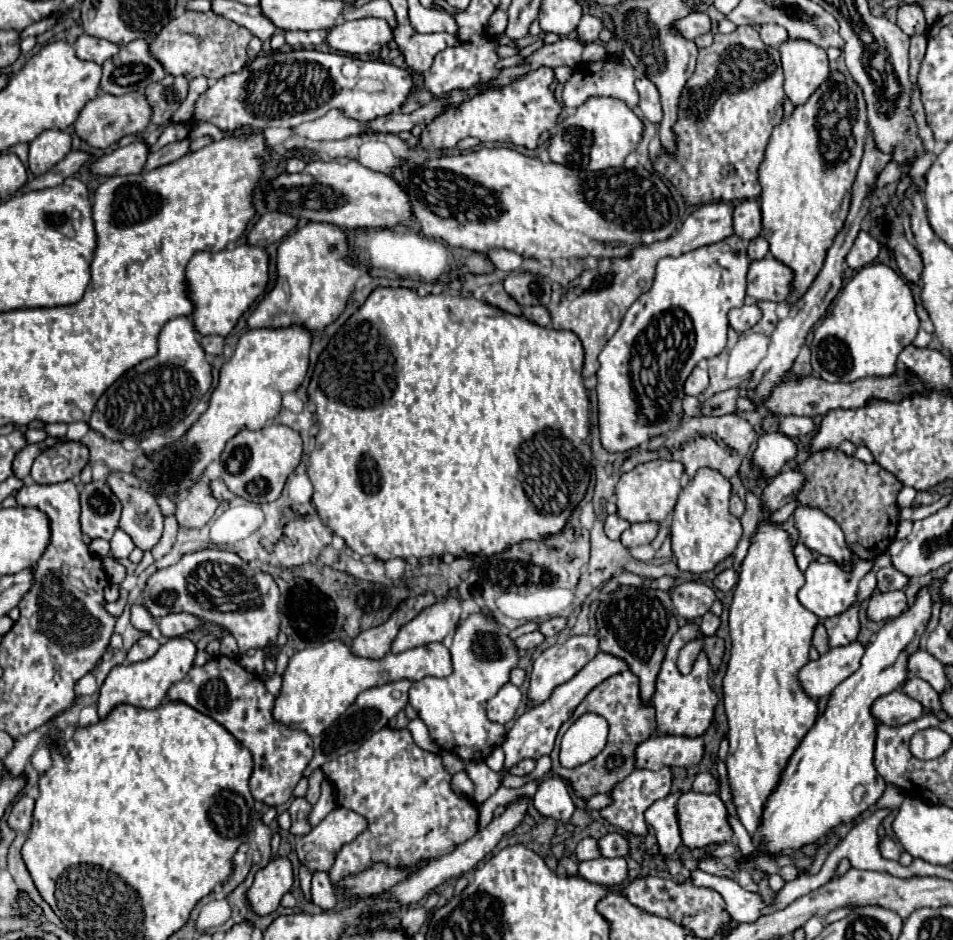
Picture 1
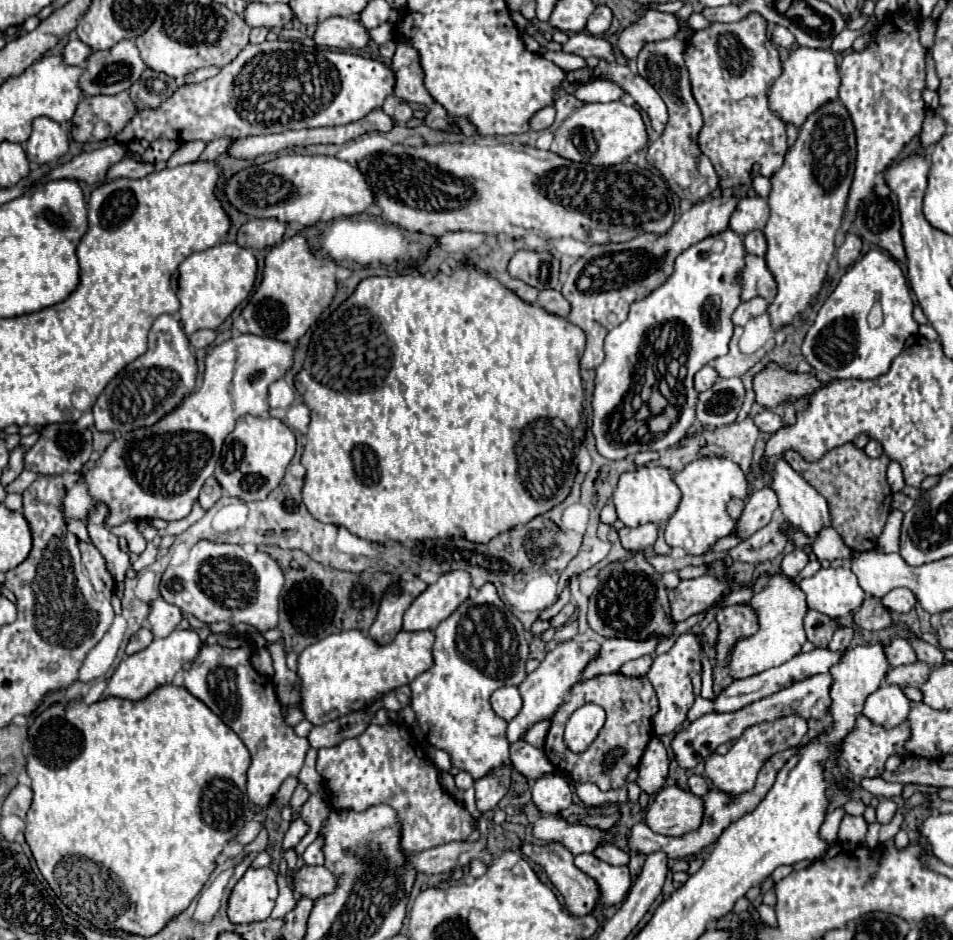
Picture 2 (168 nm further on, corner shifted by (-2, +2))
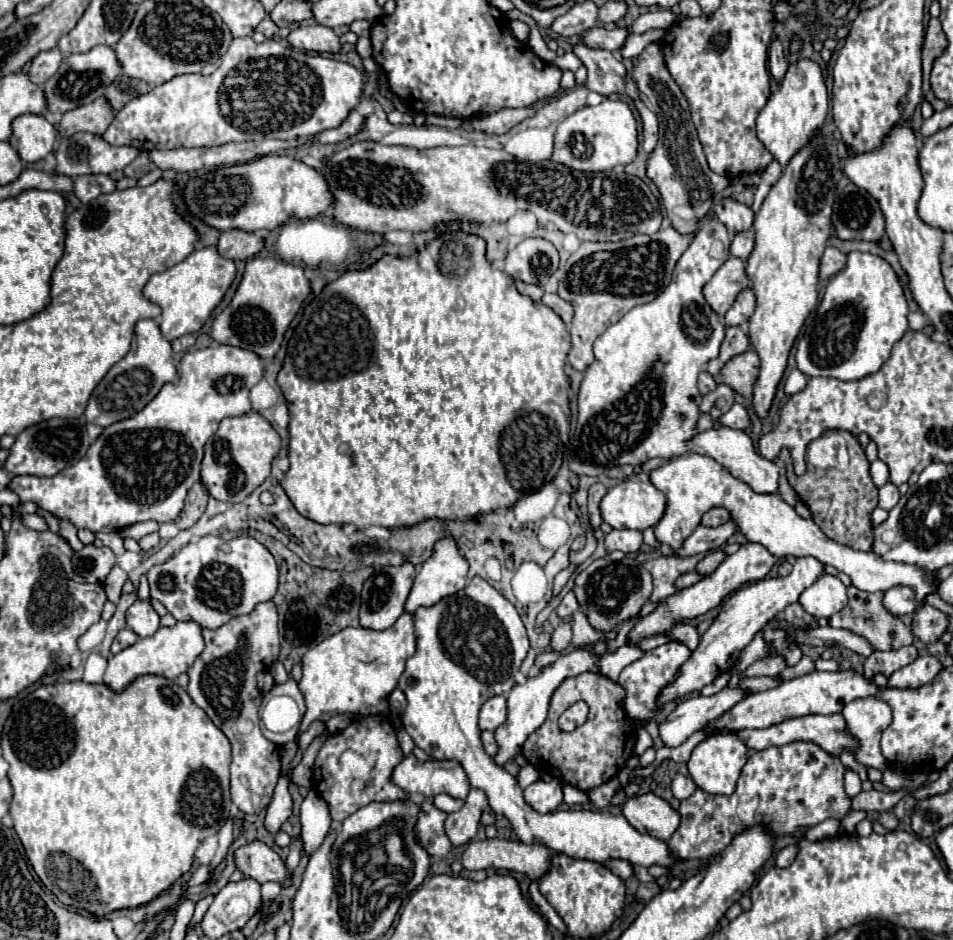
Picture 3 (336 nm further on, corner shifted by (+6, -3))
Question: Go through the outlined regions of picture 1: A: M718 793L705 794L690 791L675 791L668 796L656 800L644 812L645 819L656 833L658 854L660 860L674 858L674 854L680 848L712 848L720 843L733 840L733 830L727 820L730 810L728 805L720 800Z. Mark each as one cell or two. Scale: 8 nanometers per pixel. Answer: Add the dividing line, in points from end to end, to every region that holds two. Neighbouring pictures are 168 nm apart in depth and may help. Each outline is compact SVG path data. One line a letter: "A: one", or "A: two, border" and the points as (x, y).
A: two, border (680, 793), (676, 800), (675, 812), (682, 847)

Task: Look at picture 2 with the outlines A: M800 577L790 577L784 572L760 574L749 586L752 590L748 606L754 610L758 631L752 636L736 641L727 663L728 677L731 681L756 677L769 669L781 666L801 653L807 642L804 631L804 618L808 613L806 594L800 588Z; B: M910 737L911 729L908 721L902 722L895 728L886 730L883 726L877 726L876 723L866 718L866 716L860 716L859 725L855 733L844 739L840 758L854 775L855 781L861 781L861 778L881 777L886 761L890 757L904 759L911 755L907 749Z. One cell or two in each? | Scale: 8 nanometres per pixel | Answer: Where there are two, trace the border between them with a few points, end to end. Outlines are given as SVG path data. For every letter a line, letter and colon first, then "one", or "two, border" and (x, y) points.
A: one
B: one

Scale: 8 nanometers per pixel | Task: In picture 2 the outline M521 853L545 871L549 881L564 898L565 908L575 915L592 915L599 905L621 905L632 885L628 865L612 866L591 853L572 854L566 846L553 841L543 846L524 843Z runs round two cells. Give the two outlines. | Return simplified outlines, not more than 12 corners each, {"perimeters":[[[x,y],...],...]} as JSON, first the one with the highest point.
{"perimeters":[[[553,841],[524,843],[521,853],[545,871],[575,915],[592,915],[599,883]],[[591,853],[574,864],[599,883],[599,905],[621,905],[632,885],[628,865]]]}

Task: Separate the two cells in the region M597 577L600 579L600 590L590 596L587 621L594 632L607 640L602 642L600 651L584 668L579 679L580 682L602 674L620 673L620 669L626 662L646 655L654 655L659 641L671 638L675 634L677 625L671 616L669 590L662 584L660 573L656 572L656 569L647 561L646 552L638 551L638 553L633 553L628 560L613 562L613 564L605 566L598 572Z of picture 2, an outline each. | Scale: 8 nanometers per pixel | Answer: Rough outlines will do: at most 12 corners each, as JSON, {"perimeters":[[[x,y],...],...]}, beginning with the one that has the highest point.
{"perimeters":[[[638,551],[598,572],[588,625],[604,638],[675,634],[669,590]],[[609,638],[580,682],[620,673],[626,662],[654,655],[659,641]]]}

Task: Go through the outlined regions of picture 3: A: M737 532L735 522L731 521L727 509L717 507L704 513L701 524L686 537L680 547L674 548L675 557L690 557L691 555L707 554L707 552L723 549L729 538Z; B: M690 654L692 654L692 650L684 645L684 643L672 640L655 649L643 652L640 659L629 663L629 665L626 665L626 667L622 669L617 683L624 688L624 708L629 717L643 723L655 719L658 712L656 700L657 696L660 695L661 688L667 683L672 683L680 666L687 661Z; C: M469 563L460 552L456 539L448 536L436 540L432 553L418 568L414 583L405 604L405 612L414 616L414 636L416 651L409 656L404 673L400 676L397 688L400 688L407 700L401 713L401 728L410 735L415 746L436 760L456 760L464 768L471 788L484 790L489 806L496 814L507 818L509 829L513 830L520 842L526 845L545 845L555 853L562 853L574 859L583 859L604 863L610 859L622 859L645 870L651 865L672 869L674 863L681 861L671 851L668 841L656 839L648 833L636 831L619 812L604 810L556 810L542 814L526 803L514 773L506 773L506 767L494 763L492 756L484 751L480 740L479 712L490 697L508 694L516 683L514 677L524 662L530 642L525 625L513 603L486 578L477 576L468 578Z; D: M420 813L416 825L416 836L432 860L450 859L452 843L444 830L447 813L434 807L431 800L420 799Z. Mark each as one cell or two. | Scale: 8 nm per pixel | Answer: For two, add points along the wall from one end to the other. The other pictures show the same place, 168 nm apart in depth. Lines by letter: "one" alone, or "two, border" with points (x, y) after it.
A: two, border (730, 521), (727, 520), (718, 526), (700, 524)
B: one
C: two, border (470, 579), (453, 594), (445, 595), (429, 606), (420, 605), (414, 613)
D: one

